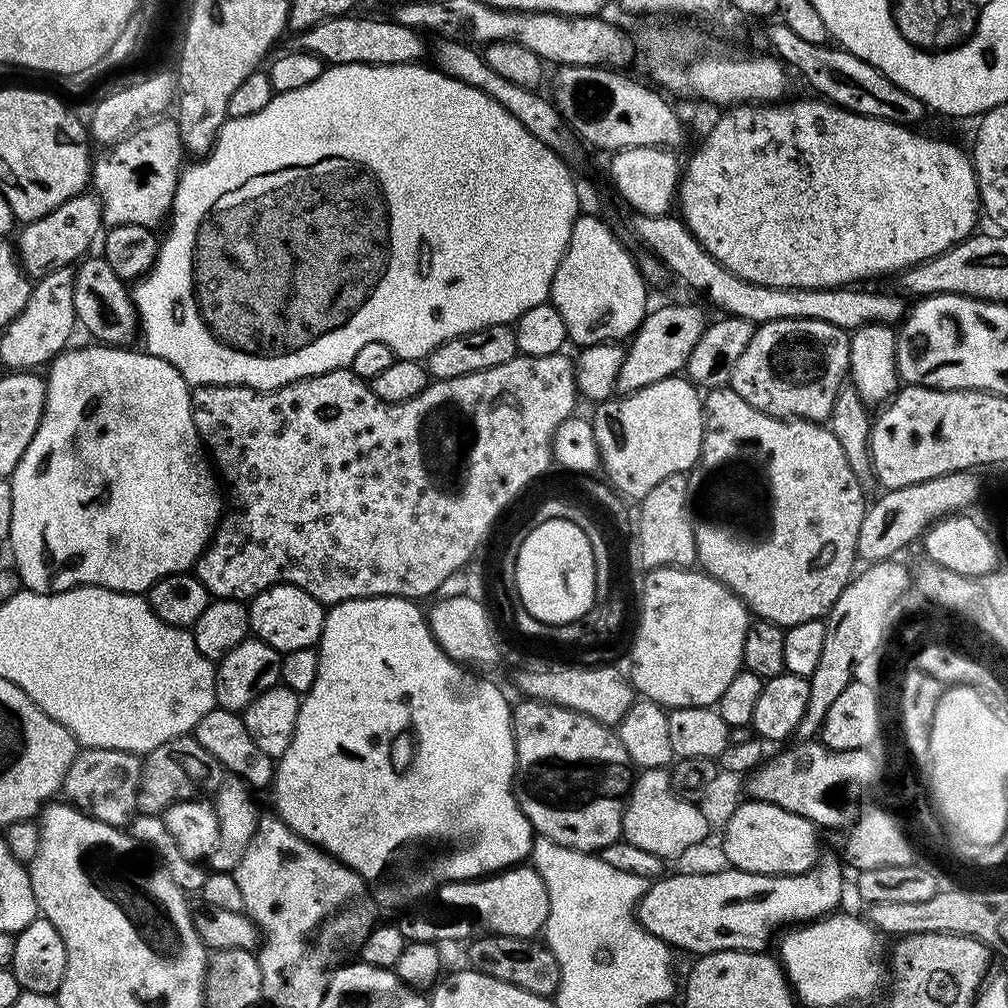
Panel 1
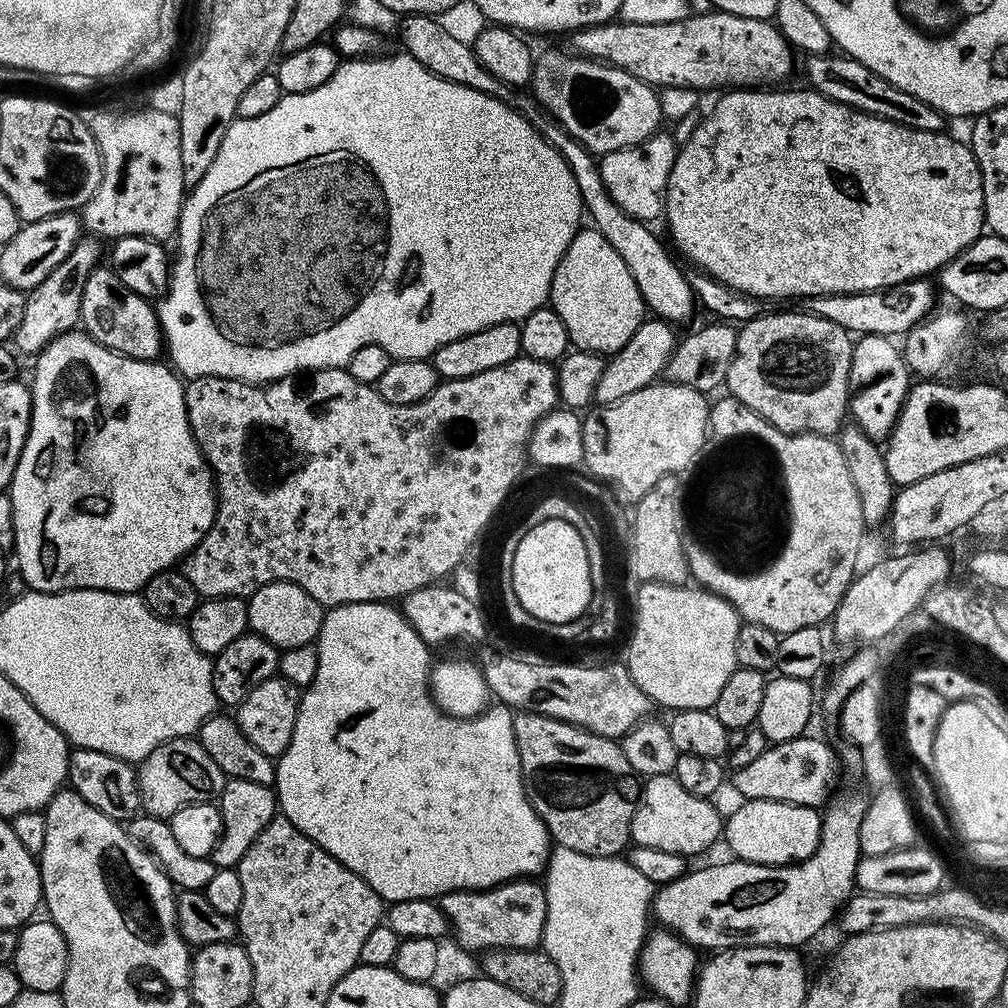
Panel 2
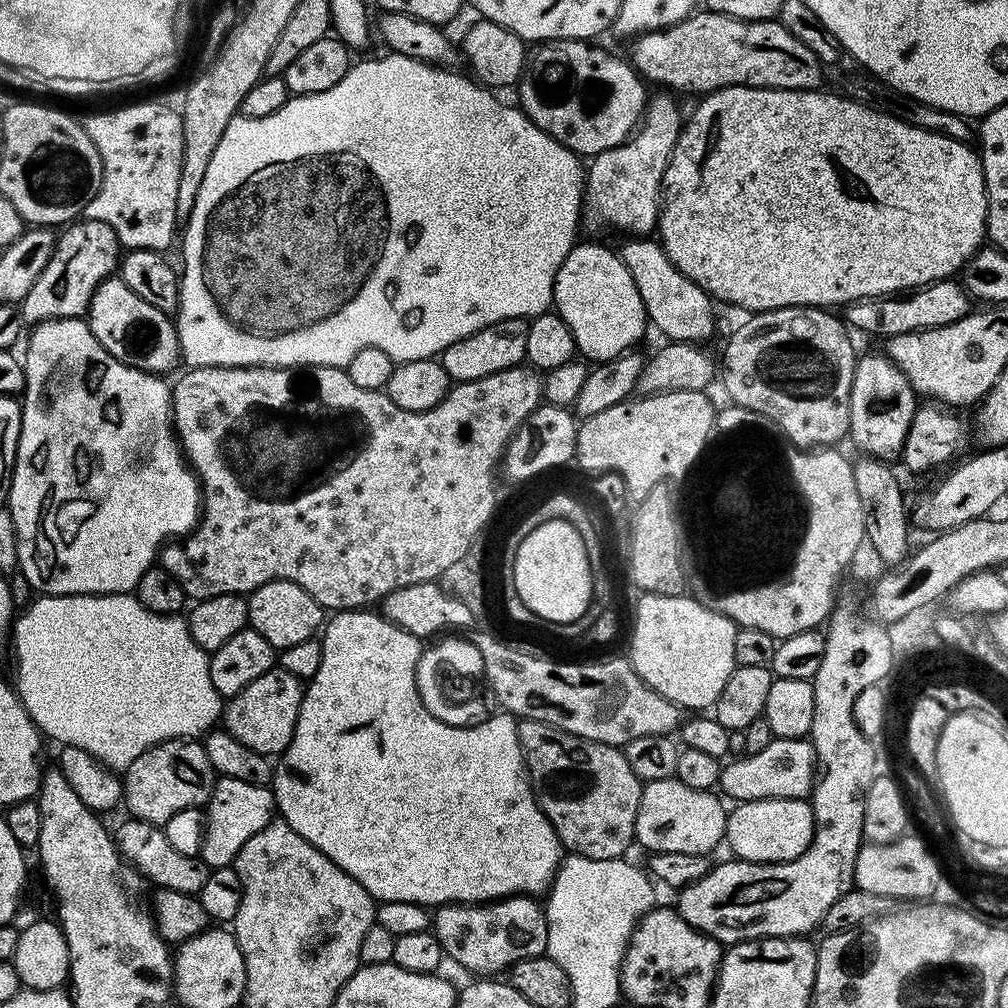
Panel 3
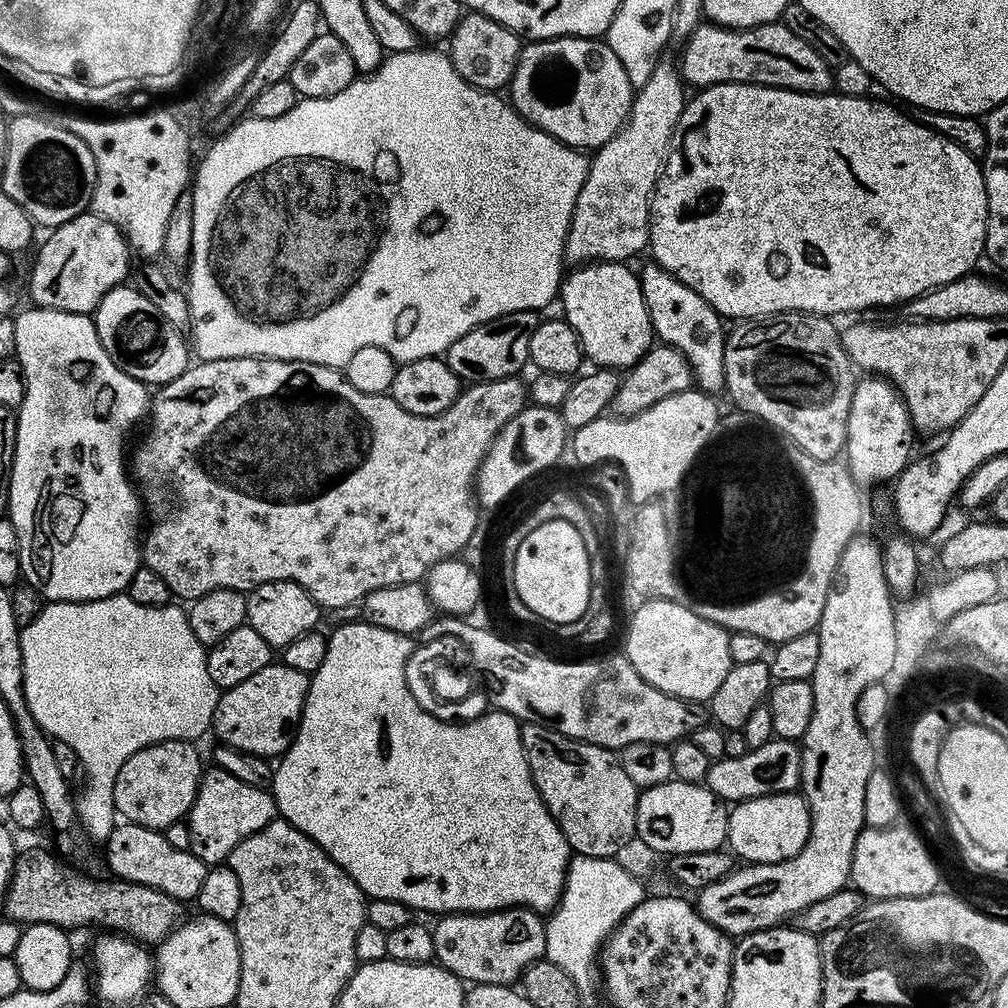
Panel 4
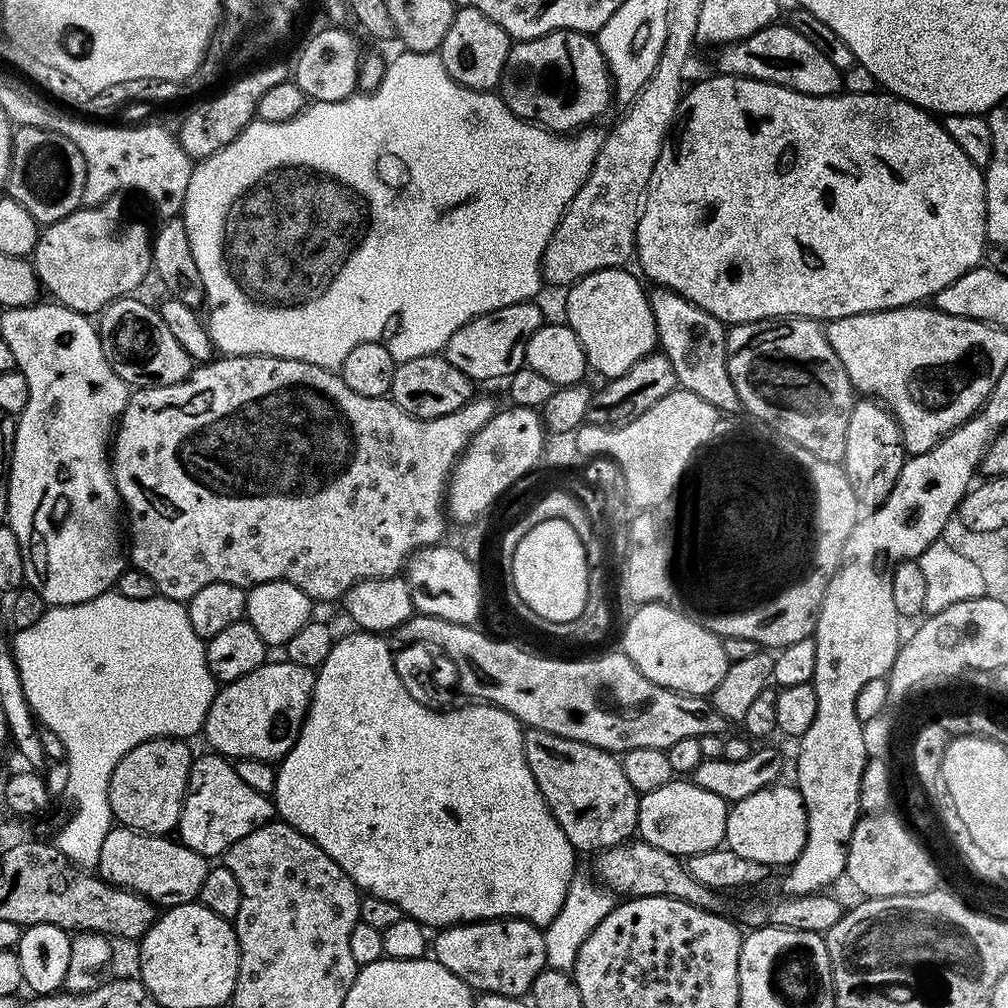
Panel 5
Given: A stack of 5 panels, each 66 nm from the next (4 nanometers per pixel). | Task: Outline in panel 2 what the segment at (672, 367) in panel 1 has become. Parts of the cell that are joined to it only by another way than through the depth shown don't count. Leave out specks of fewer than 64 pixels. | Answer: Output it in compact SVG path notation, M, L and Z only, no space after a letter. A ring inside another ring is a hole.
M645 319L644 323L638 326L634 338L630 338L630 342L622 346L622 350L611 353L610 359L605 363L602 378L598 378L595 403L613 404L626 398L626 394L634 394L634 390L642 390L657 383L663 377L668 359L676 350L678 335L676 336L675 330L677 329L665 320Z

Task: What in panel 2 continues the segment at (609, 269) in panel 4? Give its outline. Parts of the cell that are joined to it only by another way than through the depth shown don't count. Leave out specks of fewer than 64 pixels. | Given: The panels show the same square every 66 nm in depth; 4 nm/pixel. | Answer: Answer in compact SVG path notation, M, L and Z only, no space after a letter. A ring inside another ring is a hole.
M592 226L581 227L570 242L558 270L554 270L548 299L566 326L571 347L582 352L622 350L646 319L646 305L633 275L618 251Z

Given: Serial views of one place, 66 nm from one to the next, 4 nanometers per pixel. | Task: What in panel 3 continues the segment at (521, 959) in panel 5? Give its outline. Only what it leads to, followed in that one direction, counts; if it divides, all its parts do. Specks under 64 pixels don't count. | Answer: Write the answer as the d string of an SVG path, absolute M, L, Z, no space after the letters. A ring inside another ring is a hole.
M535 895L505 896L487 904L441 904L432 917L431 931L436 933L445 957L461 964L477 977L492 978L522 958L543 956L548 950L548 913Z

